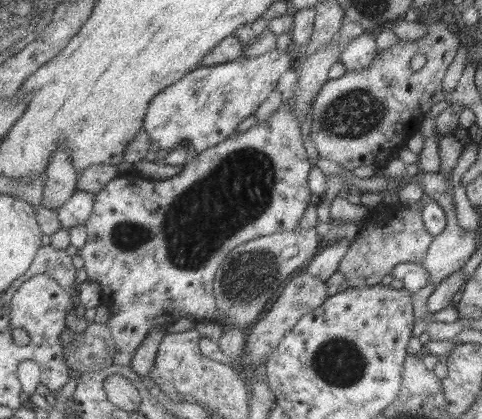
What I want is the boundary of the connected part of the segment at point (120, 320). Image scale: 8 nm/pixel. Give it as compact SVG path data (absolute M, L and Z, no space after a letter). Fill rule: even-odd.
M284 94L284 98L280 107L267 117L262 123L257 122L247 131L243 133L235 132L227 139L213 145L209 149L201 151L201 153L190 155L181 171L169 179L150 181L147 178L139 179L139 177L125 177L119 175L108 181L96 194L92 197L92 210L84 224L86 230L86 241L78 254L83 260L83 269L89 281L94 281L101 288L101 302L108 304L111 310L110 318L105 323L106 335L112 338L114 342L114 352L109 355L108 362L120 366L129 366L132 353L141 343L141 340L147 335L147 332L154 327L171 326L173 323L184 318L190 318L195 321L213 322L218 319L218 314L214 293L212 292L212 281L216 274L217 266L222 259L231 253L232 250L241 243L249 242L251 239L270 235L271 233L287 232L296 229L301 219L301 214L305 211L305 206L309 203L310 191L306 186L307 175L311 165L307 161L305 147L303 147L303 139L301 139L300 125L297 123L297 117L289 107L288 94Z

